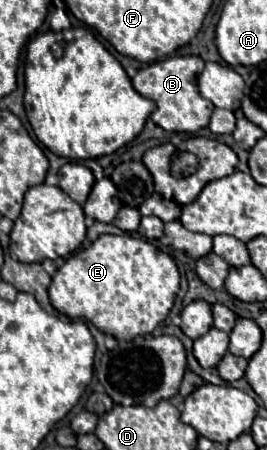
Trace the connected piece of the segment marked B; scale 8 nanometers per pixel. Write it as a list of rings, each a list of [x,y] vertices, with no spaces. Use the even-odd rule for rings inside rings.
[[[174,55],[174,57],[166,57],[162,61],[142,67],[132,79],[132,85],[140,95],[156,101],[156,111],[150,115],[150,119],[156,125],[160,125],[164,131],[196,133],[198,129],[208,125],[214,105],[198,93],[196,79],[202,69],[204,69],[204,61],[198,55],[186,55],[186,57]]]

